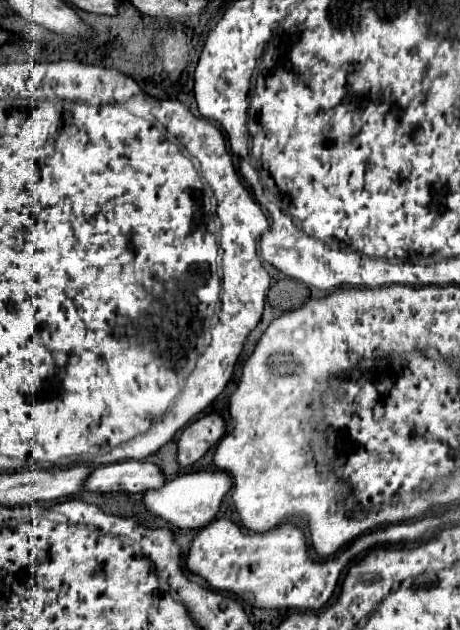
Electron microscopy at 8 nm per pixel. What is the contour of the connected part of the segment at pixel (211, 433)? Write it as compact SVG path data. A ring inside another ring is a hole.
M211 413L189 427L183 429L177 441L177 463L181 467L191 467L197 459L201 459L211 445L219 441L219 437L225 433L225 423L219 415Z

